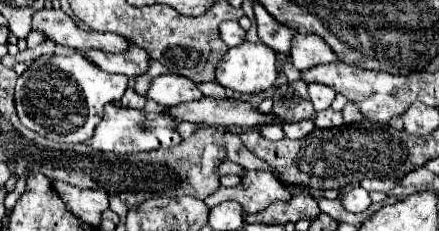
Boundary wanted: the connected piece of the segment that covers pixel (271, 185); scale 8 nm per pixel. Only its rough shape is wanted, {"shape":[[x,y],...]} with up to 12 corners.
{"shape":[[248,172],[240,186],[222,188],[204,202],[236,200],[248,214],[292,194],[270,172]]}

